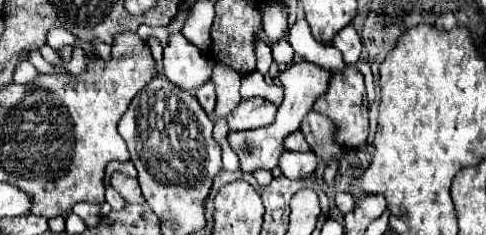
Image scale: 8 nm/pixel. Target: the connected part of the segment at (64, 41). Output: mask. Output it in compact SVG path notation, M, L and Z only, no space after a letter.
M53 27L47 33L47 45L51 45L55 51L59 51L59 47L65 45L77 45L77 37L73 37L67 29L63 27Z

